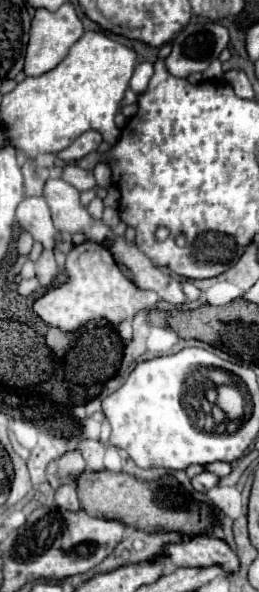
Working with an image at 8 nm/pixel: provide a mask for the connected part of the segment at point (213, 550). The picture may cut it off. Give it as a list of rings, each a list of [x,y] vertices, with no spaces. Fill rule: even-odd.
[[[194,536],[186,542],[176,542],[164,546],[164,554],[174,562],[174,566],[212,566],[220,564],[224,570],[238,570],[240,562],[236,552],[216,536]]]

